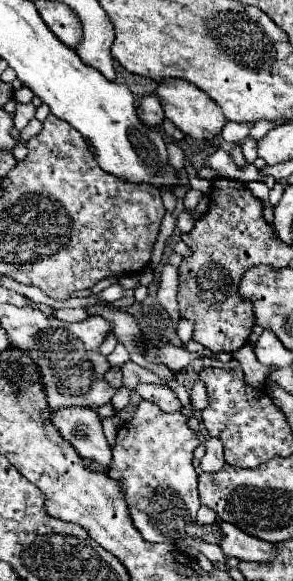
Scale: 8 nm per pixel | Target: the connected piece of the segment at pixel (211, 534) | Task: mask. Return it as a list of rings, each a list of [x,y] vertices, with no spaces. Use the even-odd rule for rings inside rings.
[[[140,401],[130,423],[118,429],[114,465],[108,475],[120,481],[126,489],[126,503],[136,529],[150,543],[174,543],[184,537],[198,537],[206,543],[220,545],[220,527],[198,525],[198,473],[192,465],[192,451],[198,447],[194,431],[186,425],[182,411],[164,413],[152,401]]]

